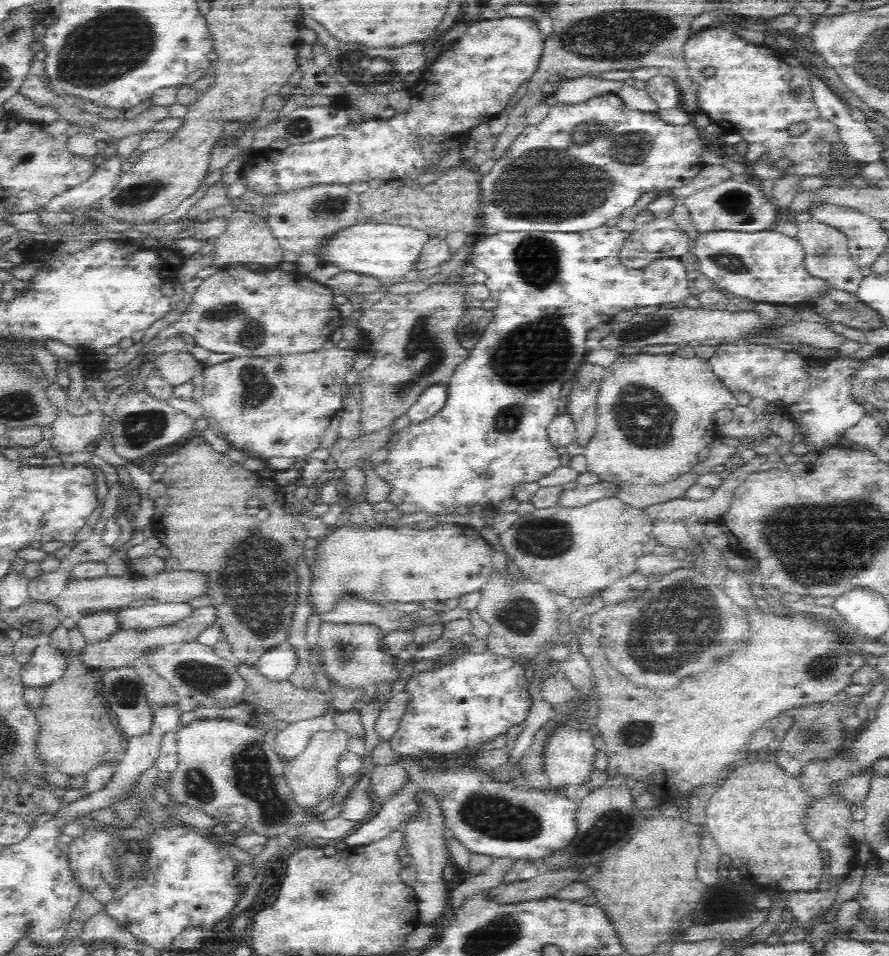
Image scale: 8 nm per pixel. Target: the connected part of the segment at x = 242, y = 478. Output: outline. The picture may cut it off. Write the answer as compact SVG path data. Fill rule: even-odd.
M194 434L184 444L184 448L178 450L176 463L159 476L167 489L162 499L154 501L152 519L153 535L160 540L161 546L169 550L169 557L165 560L168 570L199 572L207 578L206 595L215 610L215 623L220 626L222 637L231 646L233 659L239 664L250 666L254 666L265 652L289 641L292 616L298 599L296 566L305 551L304 542L308 537L304 524L284 511L284 498L289 498L285 487L278 486L271 476L256 474L242 468L240 463L228 460L226 454L214 451L200 434ZM250 498L262 500L270 510L270 516L264 520L264 524L258 524L254 516L246 514L246 502ZM256 578L266 584L258 584Z

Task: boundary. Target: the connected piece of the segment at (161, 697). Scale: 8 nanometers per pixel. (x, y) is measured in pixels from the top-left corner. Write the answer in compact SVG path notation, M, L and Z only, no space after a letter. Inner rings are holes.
M149 651L144 652L140 659L132 663L132 666L140 675L140 679L142 679L150 709L156 713L158 710L164 709L169 705L177 705L178 696L177 692L171 687L171 684L158 676L148 666L147 661L143 658L146 653L149 653Z

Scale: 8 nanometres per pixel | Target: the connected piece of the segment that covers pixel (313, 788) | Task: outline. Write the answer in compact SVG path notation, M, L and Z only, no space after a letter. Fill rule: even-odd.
M338 728L332 730L332 732L316 732L310 738L304 752L298 754L292 763L286 765L285 779L290 789L292 789L292 794L296 797L298 805L311 809L328 795L334 794L336 788L340 786L337 763L340 755L347 750L346 746L349 740L348 734Z

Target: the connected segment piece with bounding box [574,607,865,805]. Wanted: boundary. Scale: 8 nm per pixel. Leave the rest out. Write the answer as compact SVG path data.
M766 607L758 612L746 610L746 615L752 618L752 634L748 646L740 650L736 658L728 658L724 666L716 666L716 670L704 674L704 678L692 678L692 682L684 682L684 686L680 684L659 692L634 686L608 662L600 641L585 624L576 629L574 636L580 641L580 652L590 661L595 676L593 684L599 710L591 723L598 730L597 744L606 746L608 766L605 773L609 778L622 774L630 785L644 782L644 792L656 796L660 805L674 803L680 796L690 796L697 786L723 783L728 779L734 762L753 755L748 742L755 733L766 729L766 720L770 721L788 710L832 701L848 688L852 674L865 664L862 650L839 650L841 645L836 645L836 642L841 640L838 636L840 630L832 619L816 620L814 615L804 613L790 617L784 614L786 618L780 618Z

